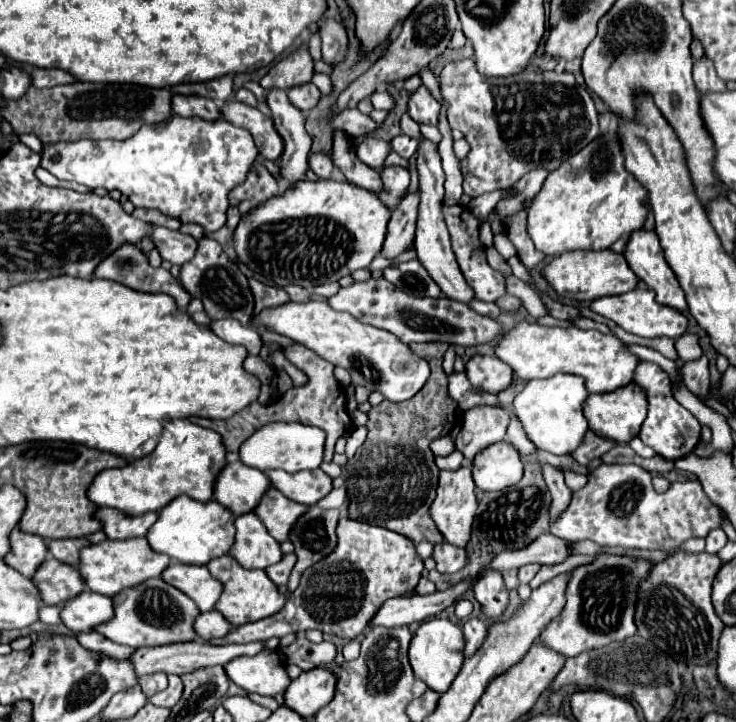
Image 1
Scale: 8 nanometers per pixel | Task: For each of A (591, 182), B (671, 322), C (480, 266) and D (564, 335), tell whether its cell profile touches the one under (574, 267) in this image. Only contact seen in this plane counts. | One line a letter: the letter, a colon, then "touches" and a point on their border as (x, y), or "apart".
A: touches (578, 249)
B: touches (613, 295)
C: apart
D: apart

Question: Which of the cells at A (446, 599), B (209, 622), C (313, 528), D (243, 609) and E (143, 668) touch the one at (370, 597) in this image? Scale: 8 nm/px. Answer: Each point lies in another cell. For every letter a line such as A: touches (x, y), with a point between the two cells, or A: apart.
A: touches (383, 602)
B: touches (222, 636)
C: touches (322, 558)
D: touches (263, 618)
E: touches (235, 643)

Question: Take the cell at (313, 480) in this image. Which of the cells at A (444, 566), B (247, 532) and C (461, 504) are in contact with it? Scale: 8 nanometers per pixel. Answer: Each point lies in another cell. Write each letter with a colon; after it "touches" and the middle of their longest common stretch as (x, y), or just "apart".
A: apart
B: apart
C: apart

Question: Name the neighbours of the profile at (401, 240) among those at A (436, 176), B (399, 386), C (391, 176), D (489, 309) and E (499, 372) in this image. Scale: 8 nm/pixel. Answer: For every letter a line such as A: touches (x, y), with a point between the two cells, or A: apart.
A: touches (416, 218)
B: apart
C: touches (399, 201)
D: apart
E: apart

